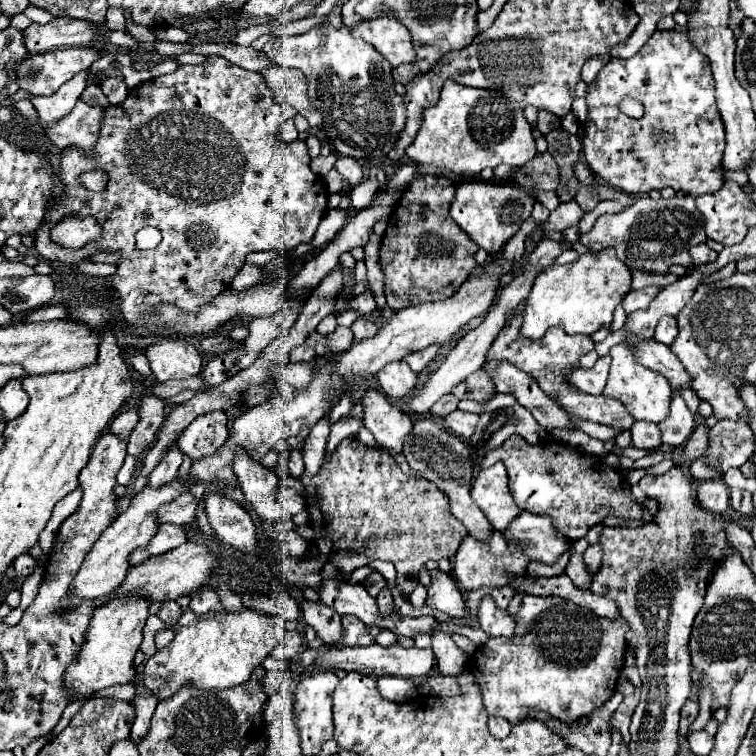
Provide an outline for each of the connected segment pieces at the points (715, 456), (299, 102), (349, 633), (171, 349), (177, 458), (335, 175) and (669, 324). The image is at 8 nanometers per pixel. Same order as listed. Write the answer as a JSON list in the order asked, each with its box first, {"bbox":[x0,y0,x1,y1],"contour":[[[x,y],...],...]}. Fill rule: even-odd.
[{"bbox":[705,421,753,473],"contour":[[[719,421],[709,429],[709,447],[705,459],[709,467],[727,473],[731,467],[741,467],[753,455],[753,431],[745,423]]]},{"bbox":[261,67,313,113],"contour":[[[271,67],[267,71],[261,71],[265,77],[269,89],[277,93],[279,103],[289,103],[299,113],[313,109],[311,99],[307,97],[307,79],[297,69],[283,69],[283,67]]]},{"bbox":[333,615,375,647],"contour":[[[345,615],[345,617],[343,617],[343,627],[345,627],[345,639],[341,639],[341,643],[337,643],[337,645],[333,645],[333,647],[373,645],[373,643],[375,643],[375,639],[367,633],[365,623],[361,623],[357,617]]]},{"bbox":[145,339,203,383],"contour":[[[185,339],[153,343],[145,355],[159,383],[169,379],[189,379],[199,375],[203,369],[201,353]]]},{"bbox":[149,445,183,487],"contour":[[[173,445],[173,447],[169,449],[169,453],[165,455],[165,459],[151,471],[151,475],[149,475],[149,485],[151,485],[151,487],[163,487],[163,485],[171,483],[171,481],[177,477],[177,469],[179,469],[181,461],[183,461],[183,457],[181,457],[181,453],[177,451],[177,447]]]},{"bbox":[324,169,343,195],"contour":[[[332,169],[326,177],[324,177],[325,184],[327,185],[327,191],[331,195],[337,195],[342,190],[343,177],[335,170]]]},{"bbox":[655,315,677,345],"contour":[[[671,315],[661,317],[661,323],[657,325],[657,331],[655,331],[655,339],[665,345],[671,345],[675,337],[677,337],[677,319]]]}]

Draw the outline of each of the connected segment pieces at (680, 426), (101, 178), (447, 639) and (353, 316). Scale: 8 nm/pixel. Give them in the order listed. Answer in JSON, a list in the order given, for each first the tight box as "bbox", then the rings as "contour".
[{"bbox":[659,395,695,445],"contour":[[[677,395],[671,401],[671,413],[665,421],[659,423],[659,431],[661,431],[661,443],[663,445],[681,445],[689,439],[691,431],[695,425],[695,417],[689,415],[689,409],[685,405],[685,401]]]},{"bbox":[79,169,109,193],"contour":[[[91,169],[91,171],[85,171],[80,176],[79,183],[89,189],[89,191],[95,191],[95,193],[101,193],[105,189],[105,185],[109,183],[109,177],[105,171],[97,171],[97,169]]]},{"bbox":[433,633,467,677],"contour":[[[449,633],[433,635],[433,653],[437,659],[437,671],[443,677],[457,677],[467,665],[467,655],[453,643]]]},{"bbox":[337,309,363,327],"contour":[[[347,309],[337,316],[337,324],[339,326],[351,327],[351,325],[363,315],[357,311]]]}]

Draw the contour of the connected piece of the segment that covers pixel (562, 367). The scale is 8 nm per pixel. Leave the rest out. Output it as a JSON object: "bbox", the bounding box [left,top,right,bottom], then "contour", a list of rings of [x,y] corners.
{"bbox":[487,315,633,429],"contour":[[[513,315],[511,321],[505,323],[505,327],[501,329],[501,335],[497,335],[497,339],[493,341],[489,353],[487,353],[487,361],[489,359],[499,359],[499,361],[507,361],[511,365],[515,365],[517,369],[525,371],[527,375],[531,375],[539,387],[551,397],[555,399],[567,413],[591,421],[591,423],[599,423],[599,425],[609,425],[613,429],[629,429],[633,425],[633,419],[629,419],[629,413],[625,411],[625,407],[621,407],[621,403],[617,403],[615,399],[609,397],[595,397],[589,393],[579,391],[577,387],[573,387],[567,379],[569,375],[579,367],[579,357],[589,353],[593,349],[593,341],[589,337],[583,335],[567,335],[565,331],[561,331],[559,327],[551,327],[547,329],[547,333],[541,339],[527,339],[521,333],[521,315]]]}

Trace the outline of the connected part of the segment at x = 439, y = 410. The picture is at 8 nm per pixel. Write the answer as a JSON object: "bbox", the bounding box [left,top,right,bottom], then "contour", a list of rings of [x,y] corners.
{"bbox":[431,393,457,417],"contour":[[[449,393],[449,395],[443,395],[435,405],[433,405],[433,409],[431,409],[431,413],[433,413],[433,417],[445,417],[447,413],[451,413],[451,411],[455,411],[457,409],[457,397],[453,395],[453,393]]]}

